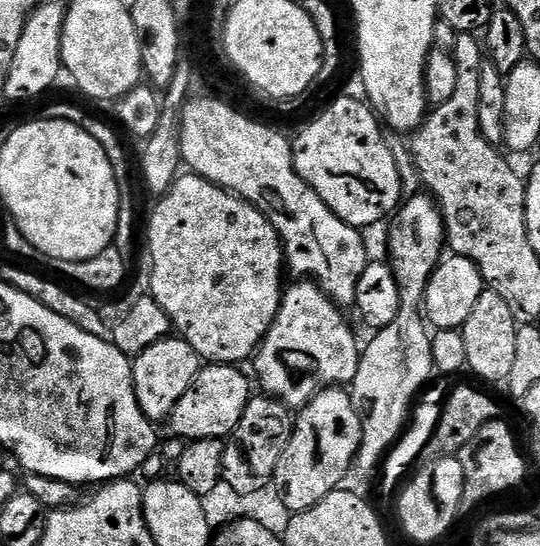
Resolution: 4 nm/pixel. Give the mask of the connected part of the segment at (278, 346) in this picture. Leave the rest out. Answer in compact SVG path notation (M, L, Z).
M294 281L285 288L278 316L270 331L262 339L253 356L254 371L262 382L261 389L267 396L281 400L290 409L301 409L312 402L327 387L353 384L360 358L360 343L345 319L343 308L339 307L317 283Z

